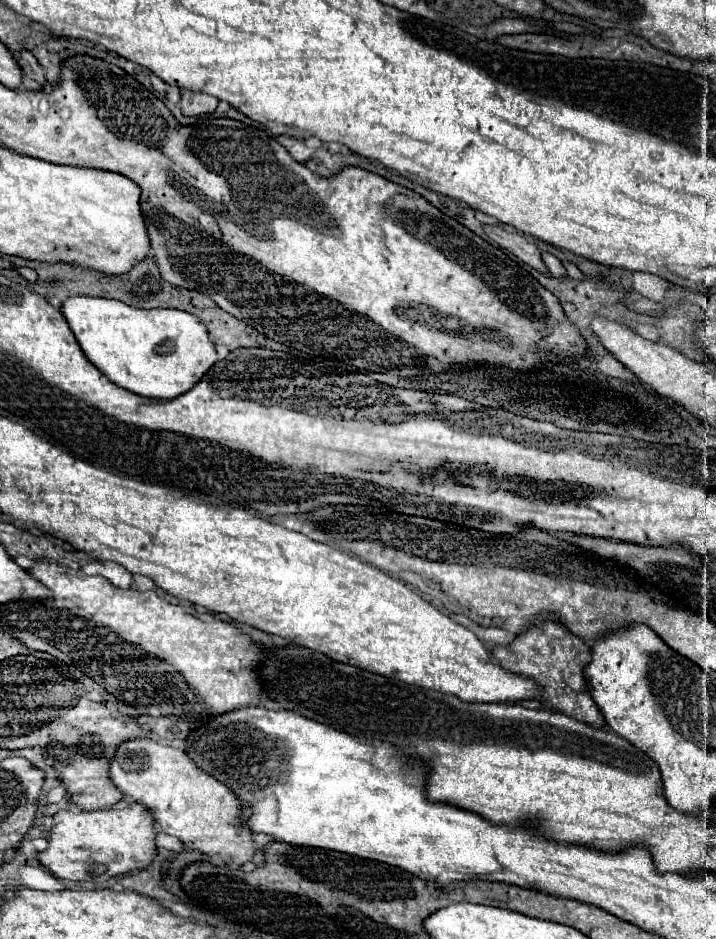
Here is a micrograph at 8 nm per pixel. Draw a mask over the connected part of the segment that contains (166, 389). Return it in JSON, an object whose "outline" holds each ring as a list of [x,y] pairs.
{"outline":[[[71,296],[61,304],[61,312],[87,360],[99,372],[103,372],[111,382],[115,382],[125,390],[131,390],[133,394],[143,394],[147,398],[161,398],[161,400],[175,398],[181,392],[187,392],[193,384],[197,384],[201,376],[217,362],[217,352],[207,336],[205,324],[197,316],[183,310],[171,310],[171,308],[141,310],[111,298]]]}

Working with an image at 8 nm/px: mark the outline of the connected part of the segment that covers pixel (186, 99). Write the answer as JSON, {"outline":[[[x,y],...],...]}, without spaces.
{"outline":[[[181,90],[181,112],[185,116],[197,116],[197,114],[213,114],[217,108],[217,98],[203,94],[203,92],[191,92],[191,90]]]}

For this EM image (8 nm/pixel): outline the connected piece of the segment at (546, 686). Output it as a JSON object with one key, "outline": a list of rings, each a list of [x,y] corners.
{"outline":[[[551,620],[537,622],[529,626],[525,632],[517,634],[511,644],[495,646],[493,656],[505,670],[535,678],[543,686],[545,708],[573,716],[579,722],[587,722],[589,726],[595,726],[595,728],[603,726],[605,722],[603,714],[593,702],[587,682],[583,678],[583,666],[589,664],[587,660],[591,660],[591,650],[587,644],[583,644],[579,636],[571,634],[565,626],[551,622]]]}

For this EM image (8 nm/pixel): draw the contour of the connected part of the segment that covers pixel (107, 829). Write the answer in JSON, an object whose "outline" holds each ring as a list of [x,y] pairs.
{"outline":[[[141,804],[93,812],[63,810],[53,814],[53,822],[47,834],[49,846],[37,854],[37,860],[55,878],[105,882],[117,874],[147,868],[155,856],[155,822]]]}

